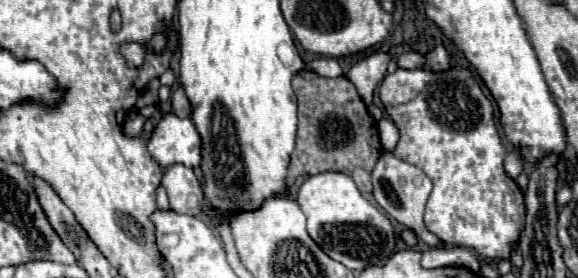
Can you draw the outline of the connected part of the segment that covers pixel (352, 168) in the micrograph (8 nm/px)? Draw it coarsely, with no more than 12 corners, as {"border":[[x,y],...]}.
{"border":[[345,75],[293,79],[287,183],[323,171],[371,193],[375,119]]}

